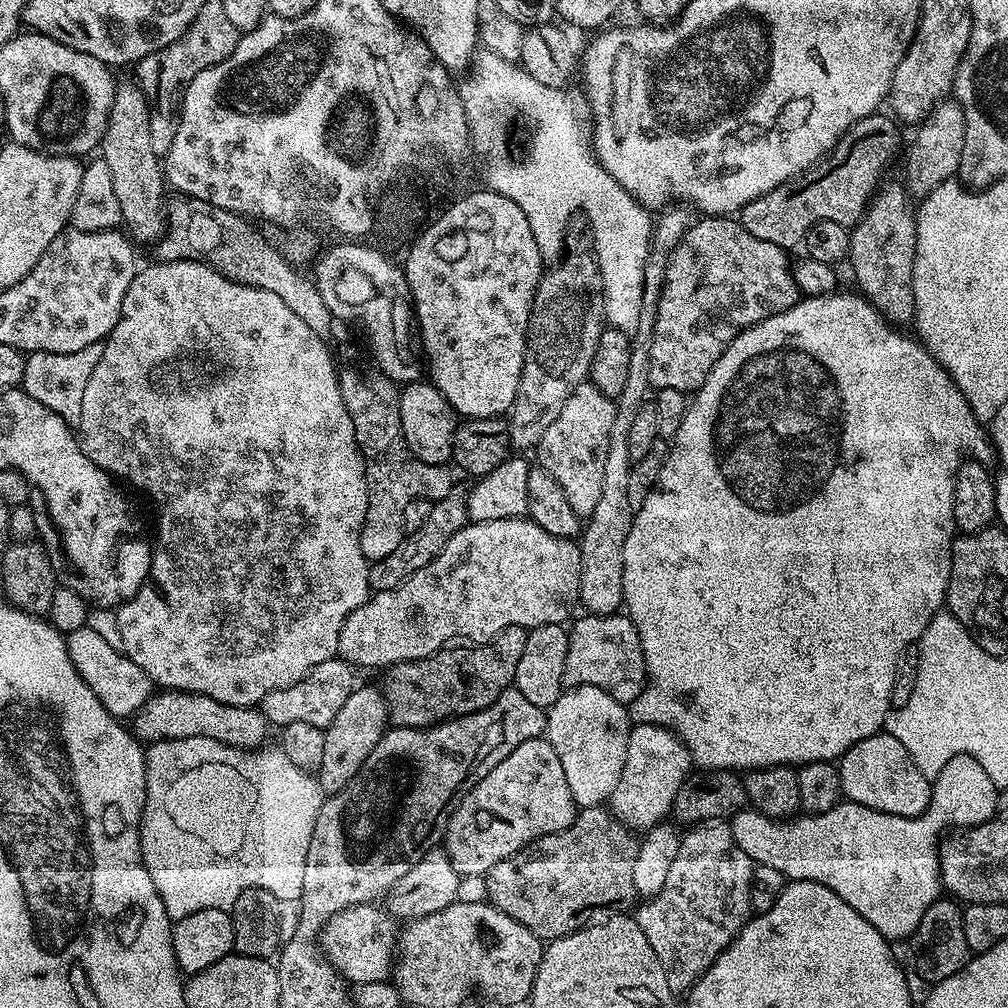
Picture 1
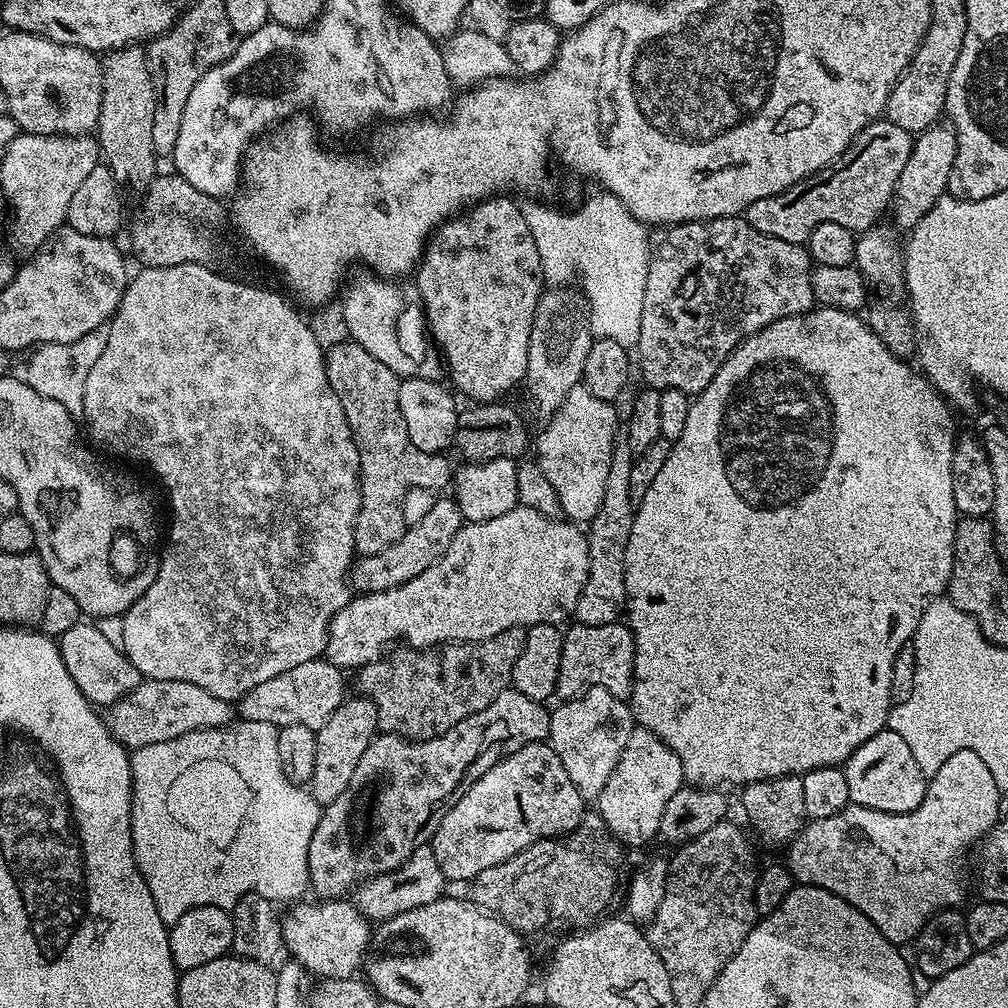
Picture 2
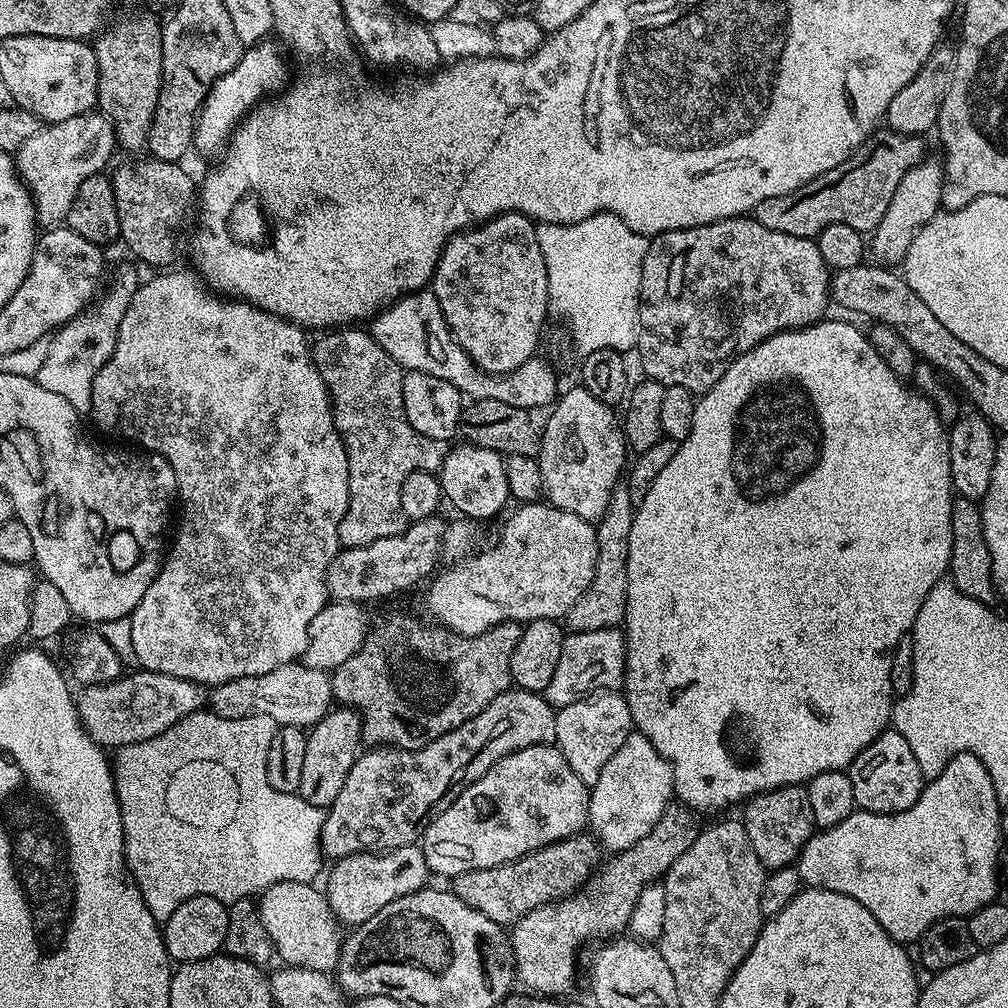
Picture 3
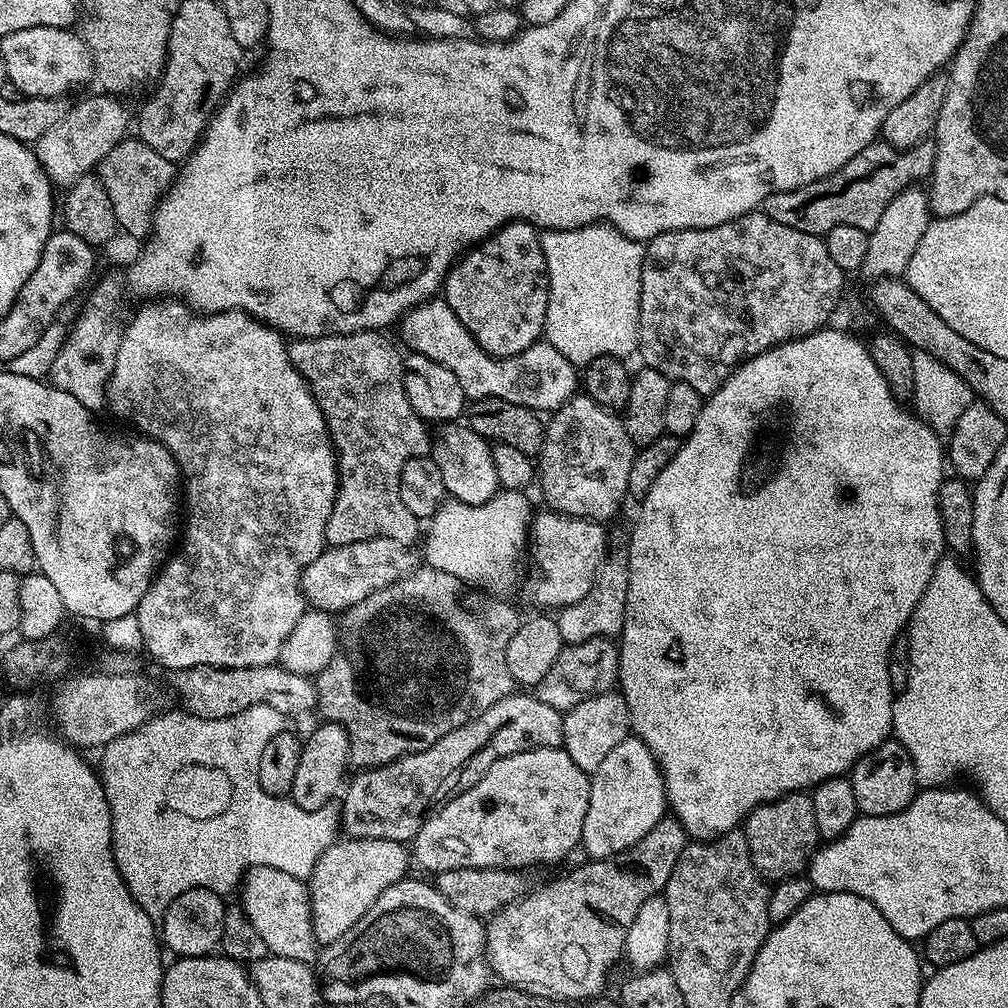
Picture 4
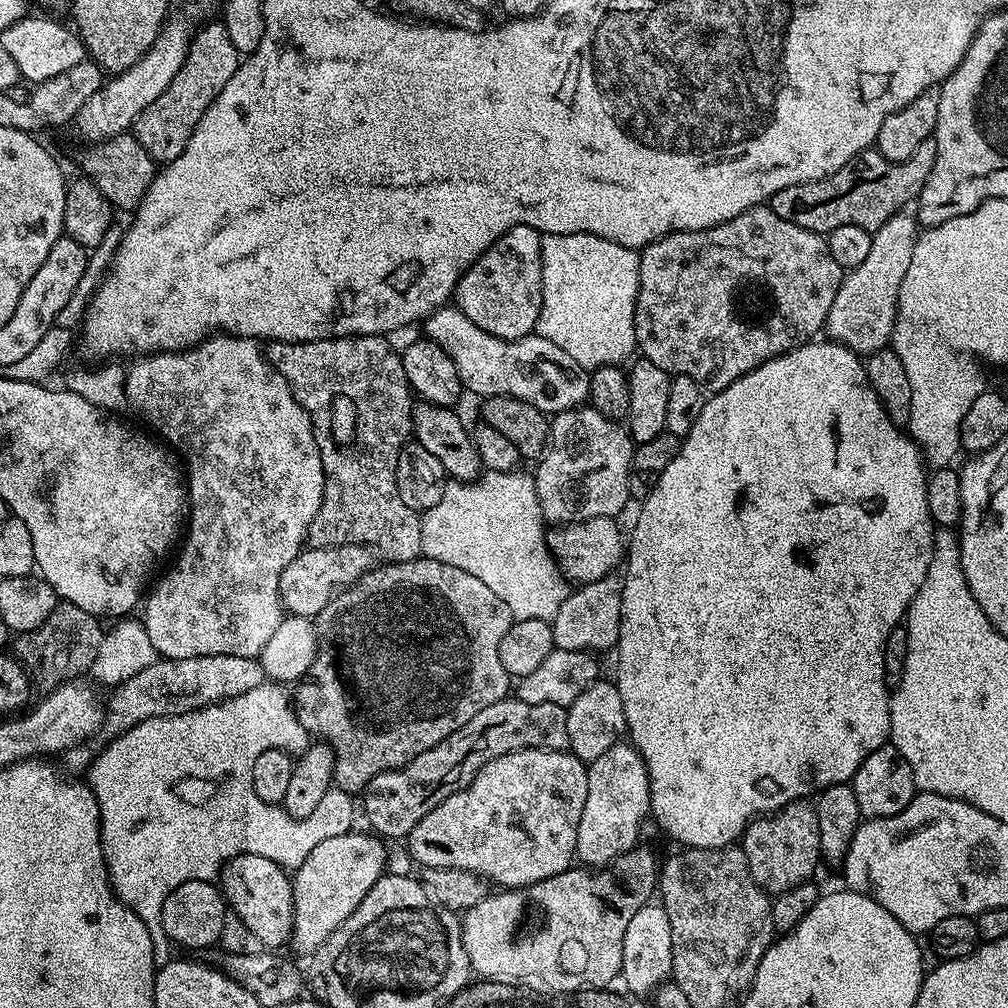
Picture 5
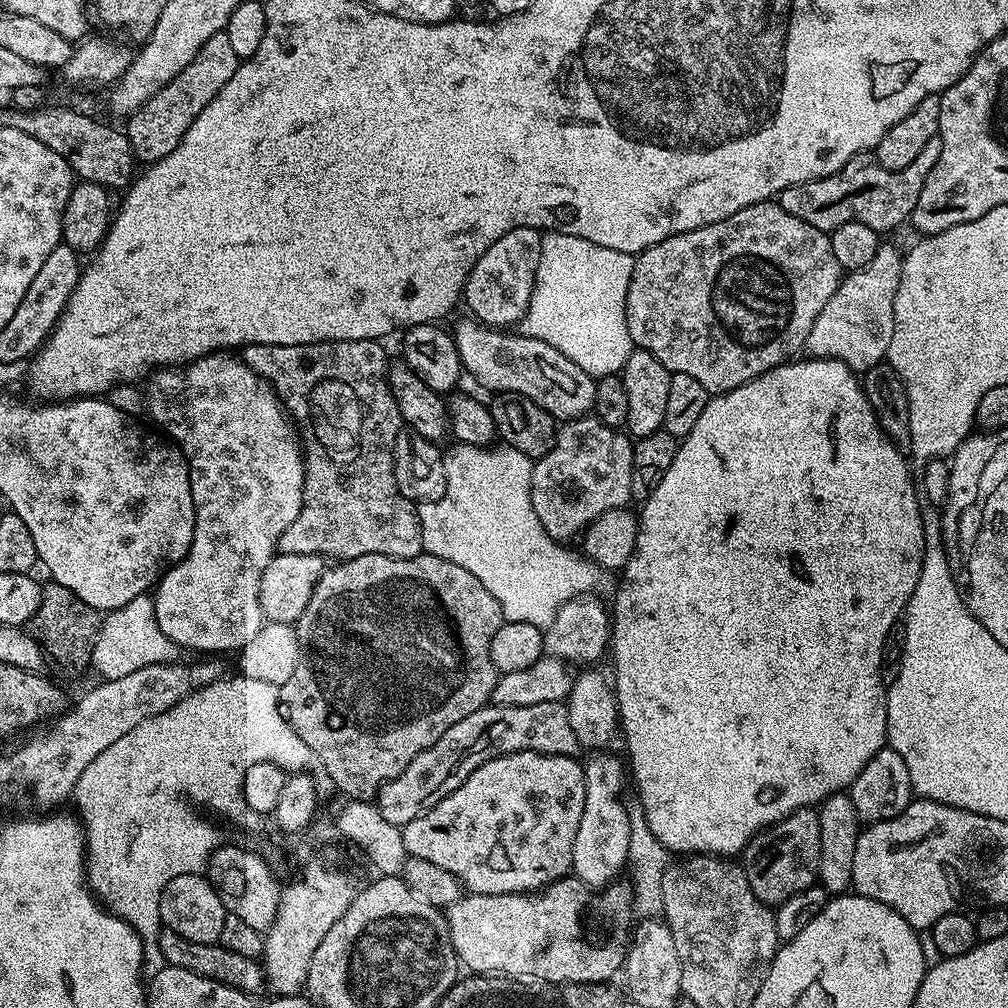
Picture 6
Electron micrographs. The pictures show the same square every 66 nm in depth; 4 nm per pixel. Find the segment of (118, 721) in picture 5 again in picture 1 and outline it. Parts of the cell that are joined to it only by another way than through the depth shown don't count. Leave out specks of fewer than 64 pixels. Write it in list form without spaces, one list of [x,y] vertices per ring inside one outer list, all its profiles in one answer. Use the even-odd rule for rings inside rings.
[[[342,659],[327,660],[314,666],[314,670],[310,670],[310,674],[306,674],[298,682],[266,694],[266,698],[260,701],[258,707],[272,726],[283,726],[290,722],[310,722],[310,726],[328,728],[338,715],[338,710],[342,710],[346,698],[350,698],[354,687],[352,672],[354,673],[353,665]]]

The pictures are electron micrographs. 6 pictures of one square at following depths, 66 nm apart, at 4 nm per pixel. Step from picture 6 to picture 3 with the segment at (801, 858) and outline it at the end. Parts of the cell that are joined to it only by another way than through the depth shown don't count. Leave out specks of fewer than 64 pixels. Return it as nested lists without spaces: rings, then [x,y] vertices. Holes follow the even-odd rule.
[[[791,784],[769,792],[759,792],[743,805],[742,811],[744,829],[746,834],[750,834],[750,846],[754,846],[758,862],[762,862],[768,870],[793,867],[806,842],[817,831],[814,814],[810,810],[808,789],[803,784]]]

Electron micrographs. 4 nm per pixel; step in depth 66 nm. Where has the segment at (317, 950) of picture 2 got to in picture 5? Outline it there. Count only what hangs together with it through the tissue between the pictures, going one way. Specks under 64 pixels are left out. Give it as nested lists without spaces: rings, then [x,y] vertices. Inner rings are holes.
[[[242,854],[228,860],[220,869],[218,887],[225,905],[252,931],[264,944],[265,949],[280,950],[292,938],[294,922],[294,894],[289,873],[275,864],[270,858],[258,854]]]

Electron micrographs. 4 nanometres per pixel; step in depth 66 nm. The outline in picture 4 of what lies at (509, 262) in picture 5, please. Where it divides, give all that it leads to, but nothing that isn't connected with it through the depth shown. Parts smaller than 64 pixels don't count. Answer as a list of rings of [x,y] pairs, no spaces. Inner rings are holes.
[[[514,220],[504,224],[487,240],[481,240],[469,248],[448,271],[442,299],[450,306],[450,310],[454,310],[454,314],[458,314],[458,322],[470,330],[470,334],[491,356],[522,354],[522,350],[543,337],[548,309],[548,267],[538,229],[532,224]]]

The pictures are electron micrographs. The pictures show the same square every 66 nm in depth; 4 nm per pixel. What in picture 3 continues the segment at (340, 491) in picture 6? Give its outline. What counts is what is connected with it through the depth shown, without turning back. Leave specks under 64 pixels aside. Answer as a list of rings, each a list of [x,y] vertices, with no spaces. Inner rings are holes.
[[[344,326],[339,330],[329,331],[320,341],[311,345],[310,351],[312,360],[316,364],[316,369],[320,371],[322,382],[328,391],[328,398],[332,401],[332,417],[336,423],[338,434],[342,438],[342,442],[346,446],[346,458],[348,459],[348,509],[340,523],[340,542],[344,548],[357,548],[358,546],[366,546],[370,542],[378,542],[378,538],[390,538],[398,536],[406,527],[406,517],[402,510],[402,482],[406,482],[406,478],[410,478],[410,474],[415,472],[431,472],[439,473],[442,462],[444,461],[445,445],[438,440],[431,440],[422,434],[418,434],[418,430],[414,430],[414,426],[410,426],[410,422],[406,418],[406,410],[402,406],[402,382],[404,381],[405,369],[400,367],[398,362],[394,362],[394,358],[390,358],[390,354],[386,354],[386,350],[382,350],[382,346],[378,346],[378,342],[371,336],[369,331],[362,329],[360,326]]]

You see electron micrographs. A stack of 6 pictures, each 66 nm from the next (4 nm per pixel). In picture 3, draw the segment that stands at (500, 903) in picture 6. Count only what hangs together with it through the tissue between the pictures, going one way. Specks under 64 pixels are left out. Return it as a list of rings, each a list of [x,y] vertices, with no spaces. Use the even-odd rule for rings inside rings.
[[[673,802],[666,806],[662,818],[658,818],[658,826],[642,838],[642,842],[634,842],[626,850],[609,855],[606,863],[599,870],[593,872],[587,884],[579,892],[567,896],[564,900],[555,900],[549,904],[538,906],[530,910],[510,928],[510,947],[512,950],[512,963],[515,975],[525,984],[525,989],[542,997],[564,998],[572,988],[572,983],[576,980],[576,951],[583,944],[588,944],[591,940],[595,942],[607,942],[619,937],[627,929],[630,922],[630,914],[634,914],[634,906],[638,902],[639,895],[646,886],[663,881],[664,876],[670,870],[670,866],[690,846],[694,846],[694,838],[698,838],[702,827],[701,813],[696,812],[686,804]]]

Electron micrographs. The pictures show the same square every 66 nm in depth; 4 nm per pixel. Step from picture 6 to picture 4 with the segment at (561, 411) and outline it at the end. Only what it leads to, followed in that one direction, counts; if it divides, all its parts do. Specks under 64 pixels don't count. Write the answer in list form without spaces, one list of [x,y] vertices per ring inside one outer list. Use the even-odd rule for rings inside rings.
[[[442,298],[425,300],[417,308],[404,313],[399,328],[415,355],[442,362],[446,370],[453,372],[454,378],[458,378],[458,386],[462,386],[469,401],[487,396],[502,398],[506,402],[531,408],[537,414],[551,414],[571,396],[577,395],[577,365],[554,345],[537,342],[522,350],[522,354],[491,356],[470,334],[470,330],[458,322],[458,314],[454,314],[454,310],[450,310]]]

